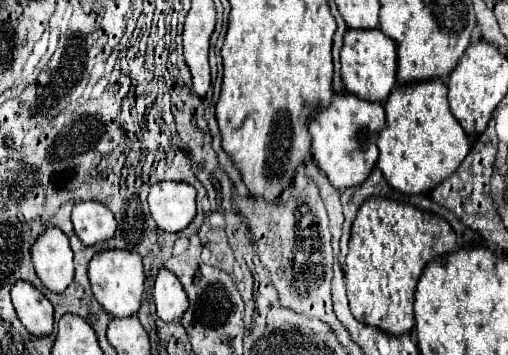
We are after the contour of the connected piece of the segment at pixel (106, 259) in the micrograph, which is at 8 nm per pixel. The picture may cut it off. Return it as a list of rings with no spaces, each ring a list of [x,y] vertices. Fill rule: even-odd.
[[[107,249],[95,253],[95,257],[89,261],[87,275],[95,299],[111,317],[129,317],[139,311],[145,277],[143,277],[143,263],[137,253],[121,251],[121,249]]]

